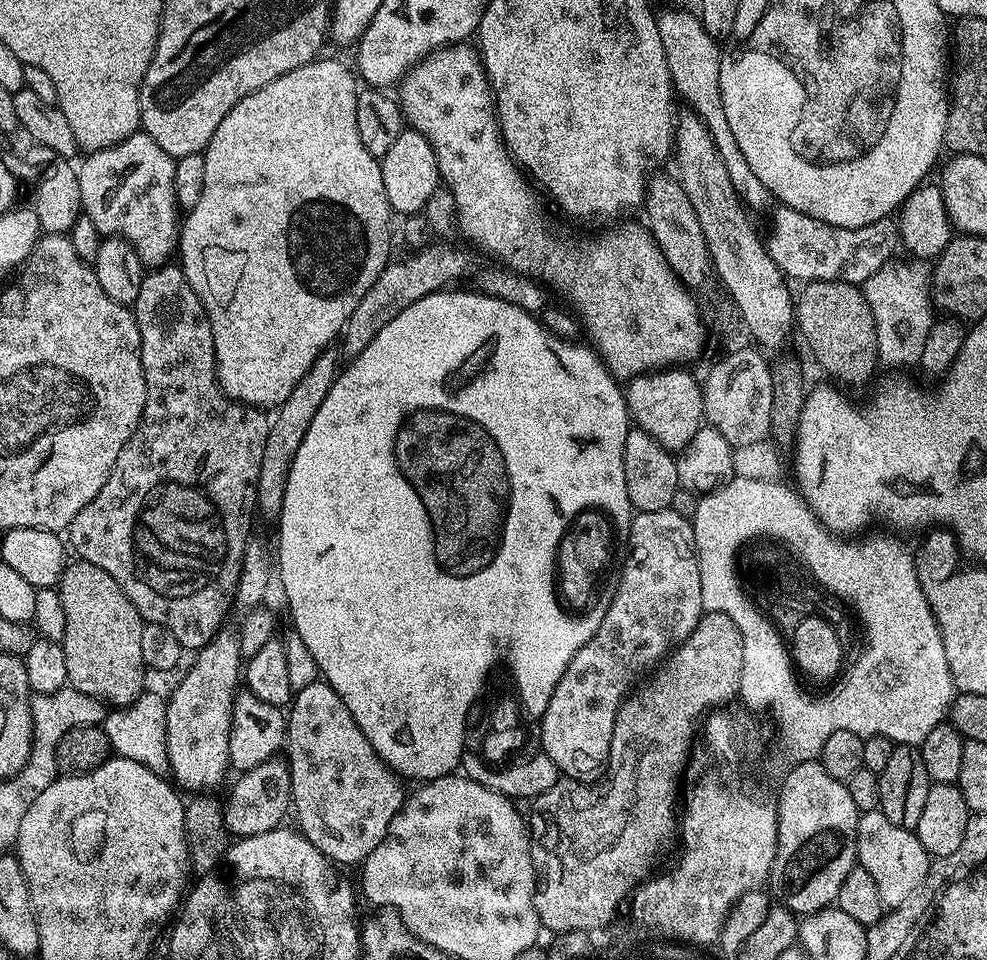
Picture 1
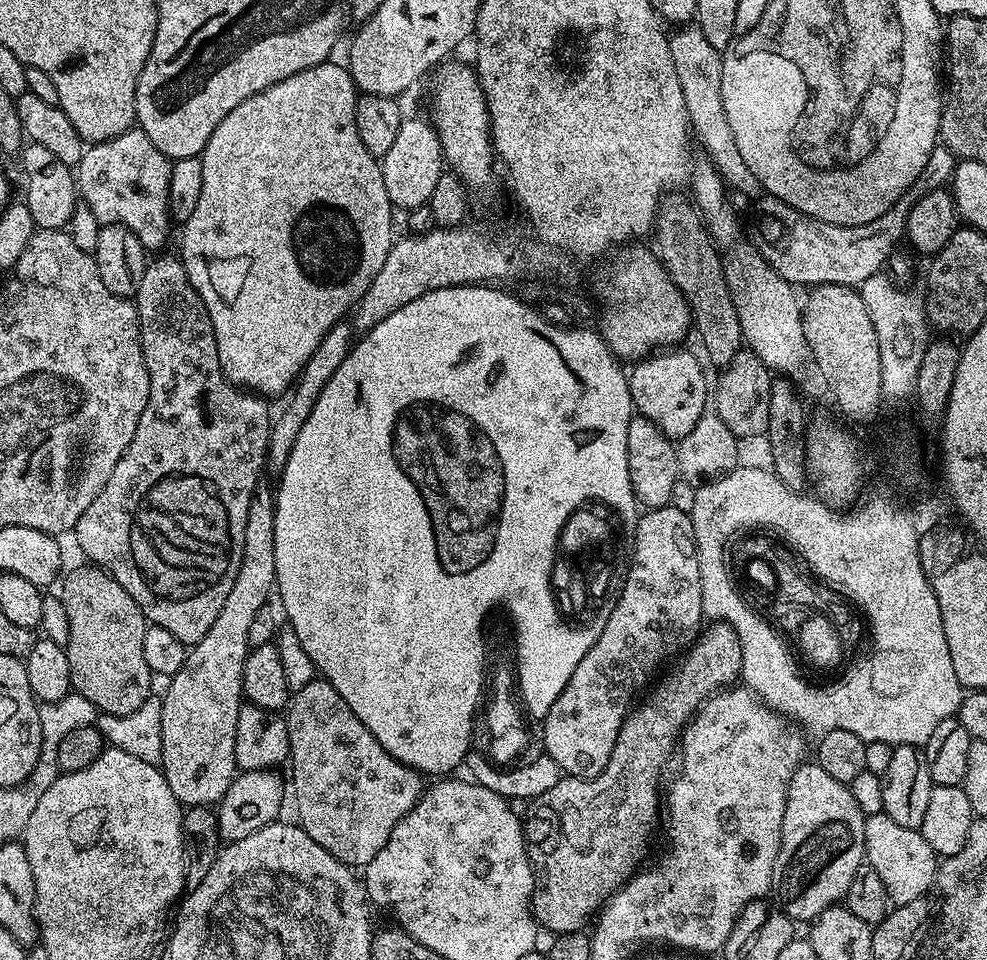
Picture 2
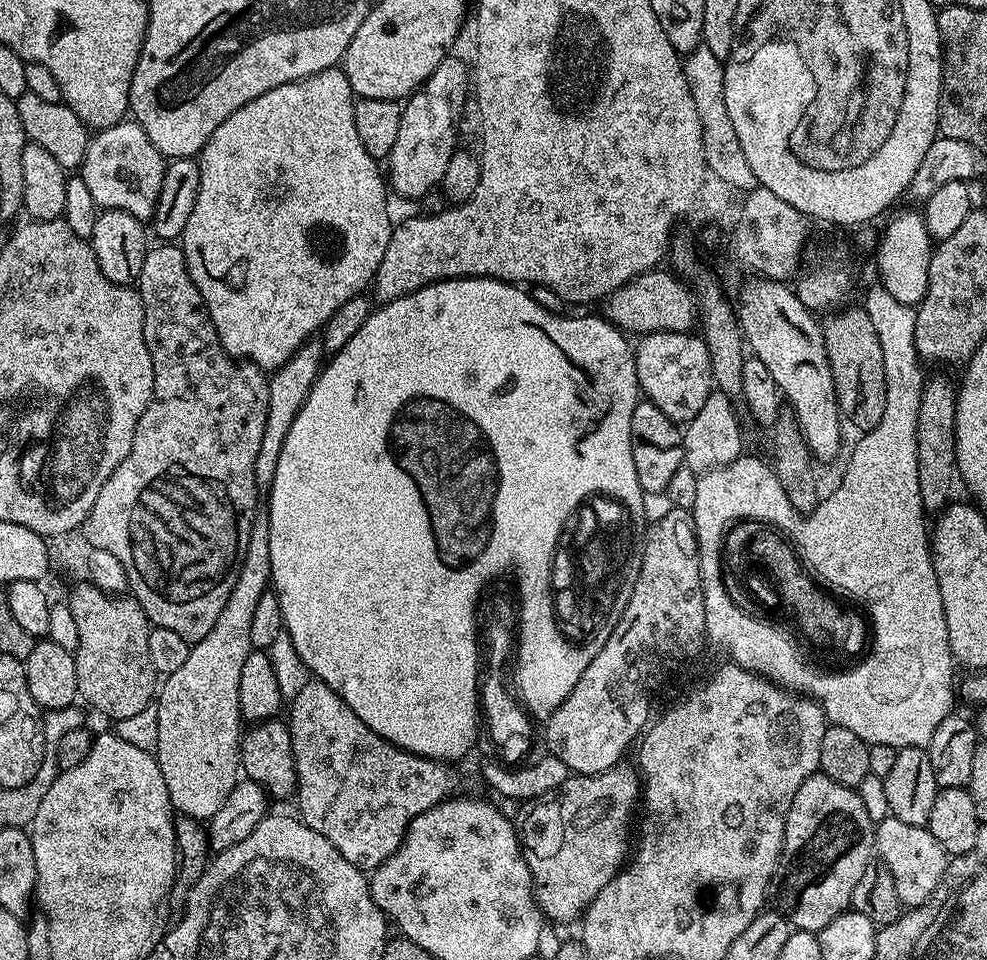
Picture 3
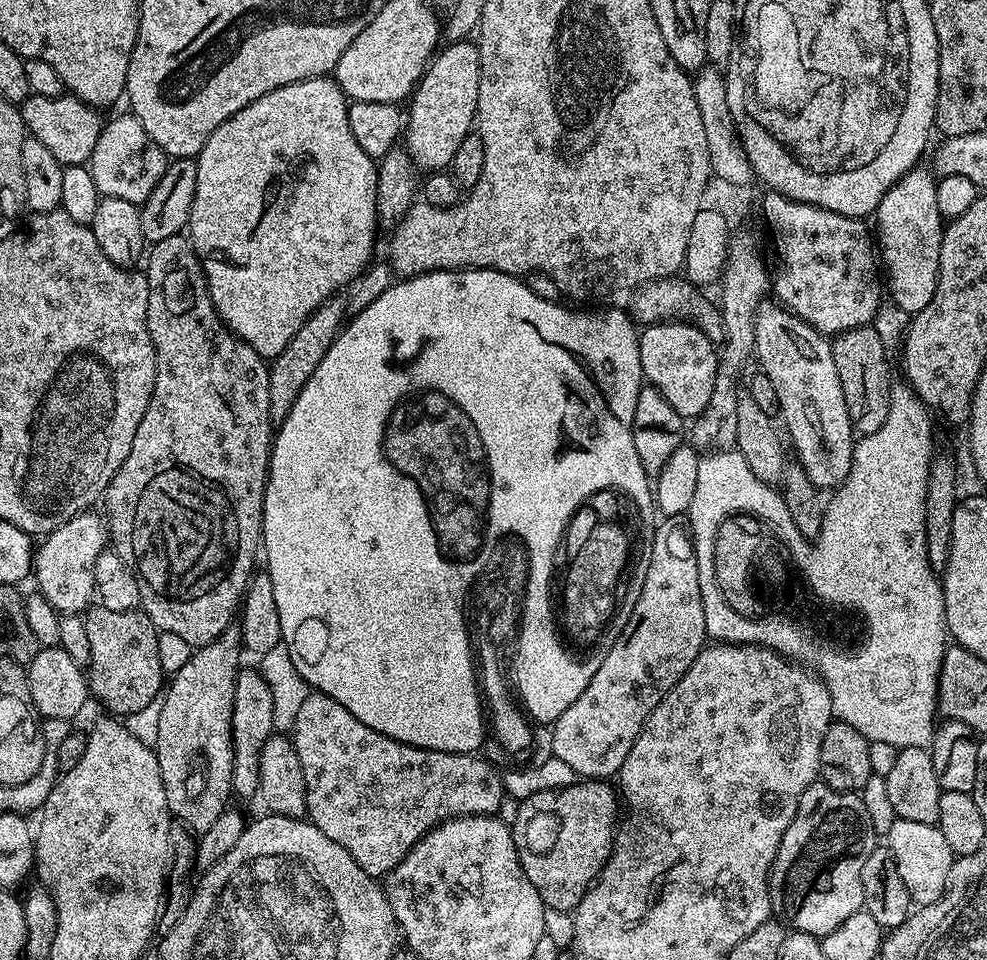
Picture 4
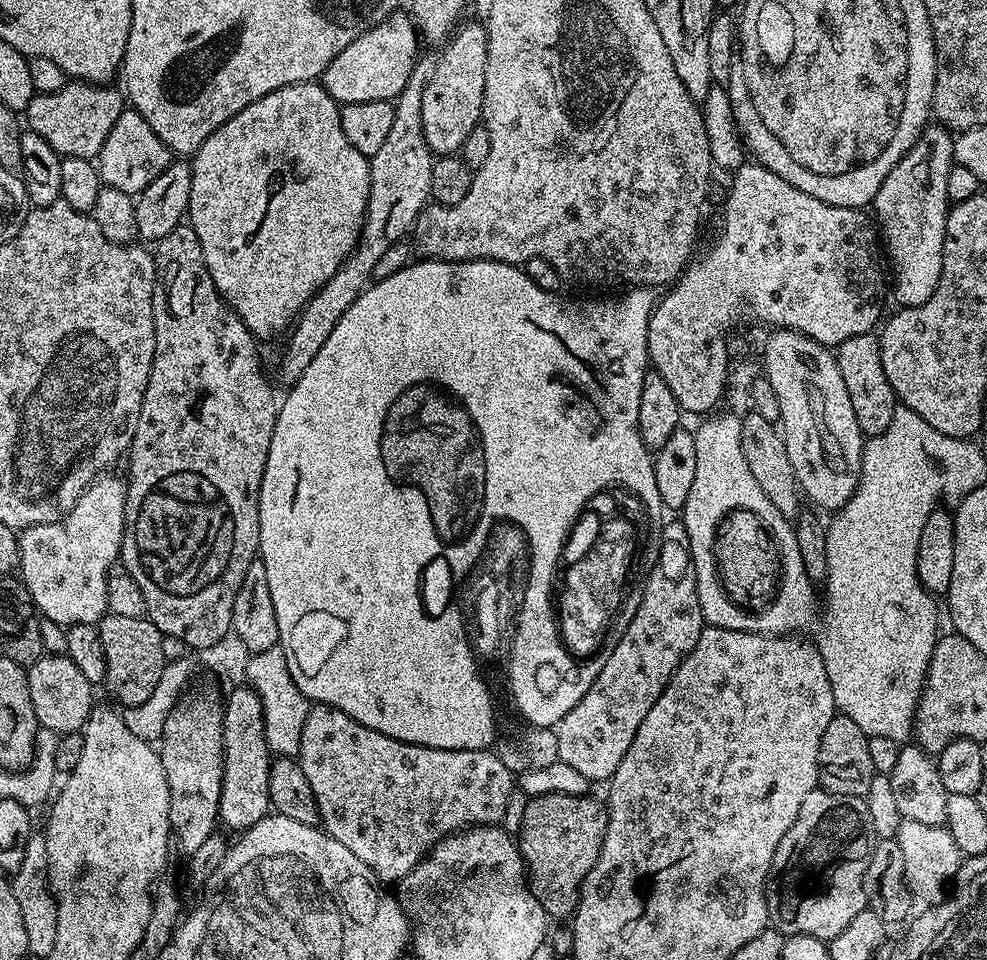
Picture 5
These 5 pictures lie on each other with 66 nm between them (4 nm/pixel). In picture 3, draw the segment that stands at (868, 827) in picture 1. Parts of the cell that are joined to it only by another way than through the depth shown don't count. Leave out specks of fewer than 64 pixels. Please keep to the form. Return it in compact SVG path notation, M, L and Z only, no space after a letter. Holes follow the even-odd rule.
M891 814L879 821L875 829L875 855L879 863L884 864L886 870L890 870L901 905L917 908L926 903L942 882L950 859L948 853L942 850L942 846L938 846L938 838L934 838L934 834L930 834L927 827L910 826L910 822L902 822Z

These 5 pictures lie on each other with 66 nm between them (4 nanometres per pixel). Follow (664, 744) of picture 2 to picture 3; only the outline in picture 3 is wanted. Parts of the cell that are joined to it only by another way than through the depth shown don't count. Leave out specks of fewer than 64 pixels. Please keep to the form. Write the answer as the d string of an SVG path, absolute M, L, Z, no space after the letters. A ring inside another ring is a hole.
M621 762L613 766L610 770L606 770L597 776L582 776L579 774L573 775L566 782L562 782L562 786L557 788L555 792L551 793L547 798L541 798L531 805L532 808L523 817L524 828L519 829L518 835L521 845L524 849L524 861L528 864L528 869L532 875L532 893L536 895L536 904L540 908L541 913L545 917L548 916L552 920L557 920L560 924L568 924L571 920L579 921L583 917L585 910L590 906L590 902L594 902L594 898L598 898L598 894L602 890L602 886L606 886L606 882L610 882L616 877L616 873L621 868L625 867L626 857L630 852L630 840L628 844L628 823L632 820L632 807L637 807L638 801L642 796L642 785L635 767L629 766L627 763Z

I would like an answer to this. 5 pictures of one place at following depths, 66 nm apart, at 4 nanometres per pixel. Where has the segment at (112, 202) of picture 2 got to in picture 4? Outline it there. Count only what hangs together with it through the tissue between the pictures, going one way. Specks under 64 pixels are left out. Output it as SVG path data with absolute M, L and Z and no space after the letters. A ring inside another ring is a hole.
M125 114L114 117L109 124L107 121L101 127L90 167L94 174L94 186L98 186L101 197L122 198L125 202L143 206L154 186L158 186L158 178L162 178L169 163L169 157L152 141L150 134L146 134L142 122L138 122L134 115Z

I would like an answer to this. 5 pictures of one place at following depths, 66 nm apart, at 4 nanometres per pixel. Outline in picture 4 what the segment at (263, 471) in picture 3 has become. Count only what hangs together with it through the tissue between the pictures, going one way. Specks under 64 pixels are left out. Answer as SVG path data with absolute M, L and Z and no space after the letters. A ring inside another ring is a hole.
M335 296L320 306L314 314L310 314L306 322L302 322L298 334L290 338L286 350L282 350L282 354L278 354L271 361L268 377L270 378L270 418L273 425L279 426L286 418L286 414L290 414L290 406L294 406L298 394L302 394L302 386L310 382L310 374L318 370L318 362L326 358L326 350L330 350L345 320L345 303Z

